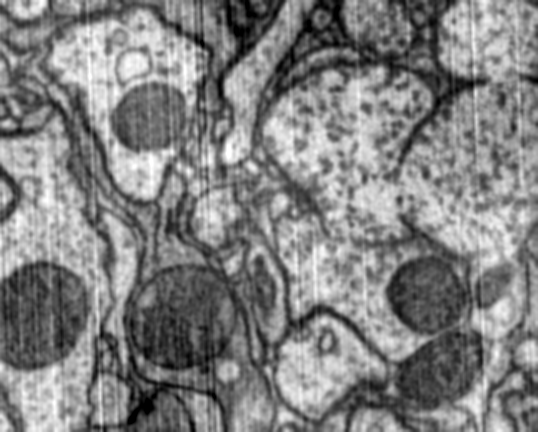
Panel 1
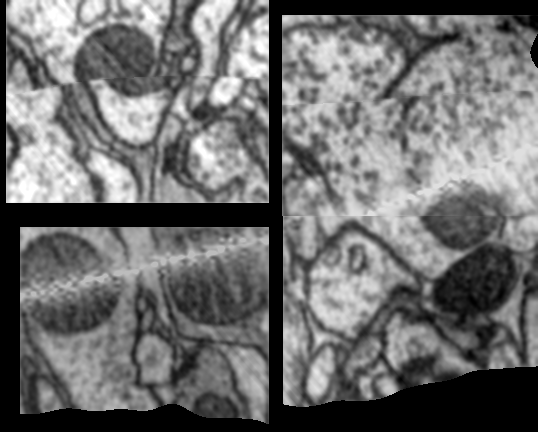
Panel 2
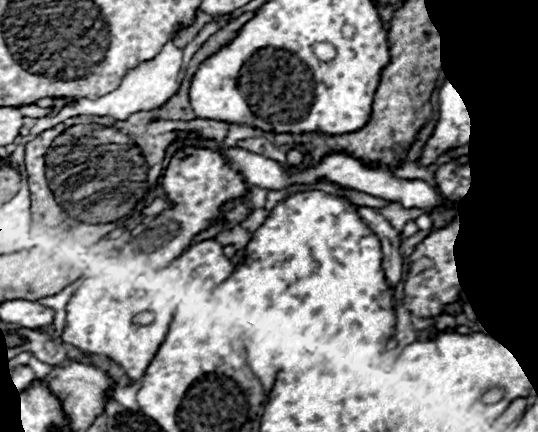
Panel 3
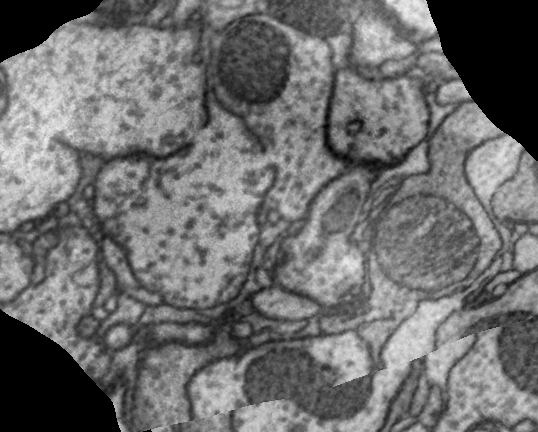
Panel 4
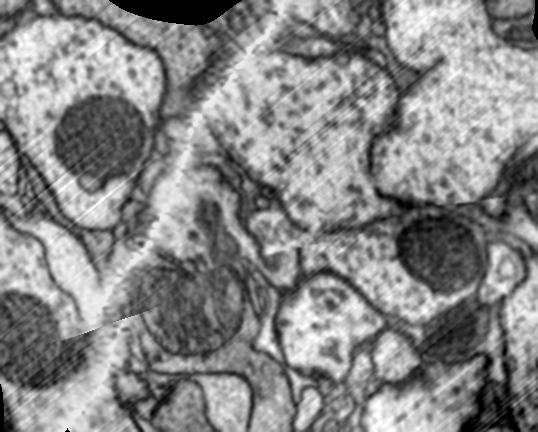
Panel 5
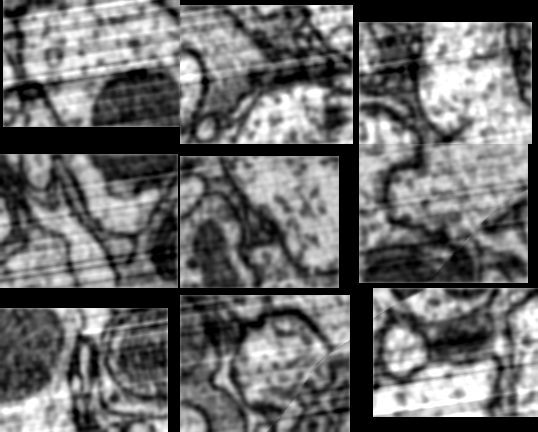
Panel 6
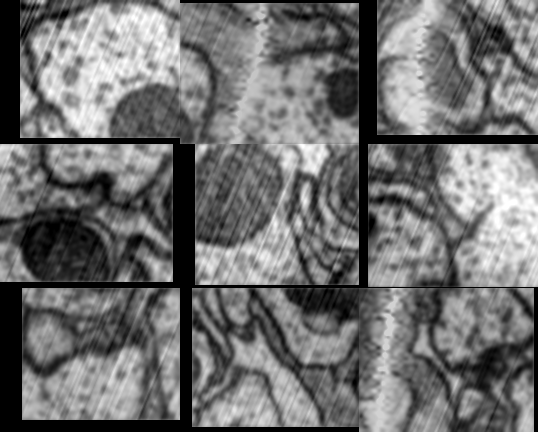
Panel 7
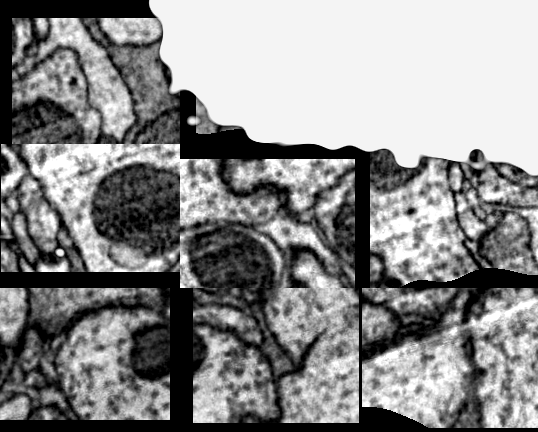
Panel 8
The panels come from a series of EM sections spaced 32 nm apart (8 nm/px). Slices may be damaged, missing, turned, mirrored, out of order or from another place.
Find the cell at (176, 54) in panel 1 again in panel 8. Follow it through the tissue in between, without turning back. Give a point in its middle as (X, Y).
(107, 151)

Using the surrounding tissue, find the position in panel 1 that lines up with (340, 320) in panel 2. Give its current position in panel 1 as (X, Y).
(303, 397)

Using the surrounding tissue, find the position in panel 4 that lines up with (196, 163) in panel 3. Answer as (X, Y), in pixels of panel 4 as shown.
(335, 287)

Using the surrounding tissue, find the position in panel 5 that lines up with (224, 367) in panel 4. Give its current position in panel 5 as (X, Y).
(151, 95)

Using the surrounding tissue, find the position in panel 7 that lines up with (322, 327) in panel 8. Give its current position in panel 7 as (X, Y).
(496, 194)

